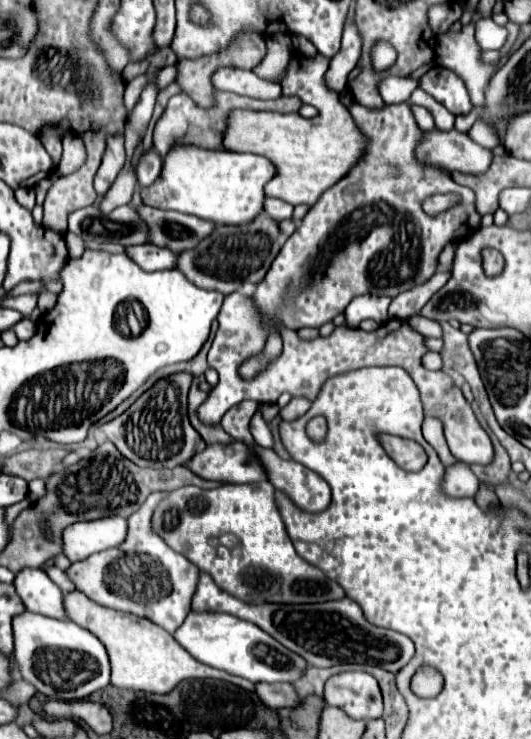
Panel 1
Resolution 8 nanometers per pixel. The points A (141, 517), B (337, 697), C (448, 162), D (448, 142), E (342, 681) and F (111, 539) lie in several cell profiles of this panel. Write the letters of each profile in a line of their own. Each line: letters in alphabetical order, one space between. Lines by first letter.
A
B E
C D
F

